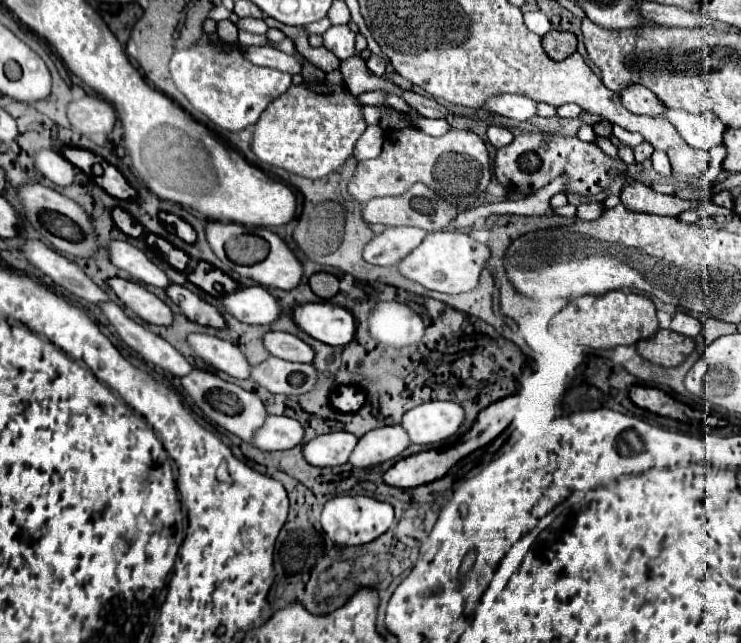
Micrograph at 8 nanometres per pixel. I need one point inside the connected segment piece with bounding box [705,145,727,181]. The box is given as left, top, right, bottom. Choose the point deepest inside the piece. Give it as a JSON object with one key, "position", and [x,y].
{"position":[718,154]}

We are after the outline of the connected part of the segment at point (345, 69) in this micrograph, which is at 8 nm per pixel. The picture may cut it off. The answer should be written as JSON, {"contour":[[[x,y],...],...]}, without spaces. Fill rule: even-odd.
{"contour":[[[357,55],[341,61],[341,73],[345,77],[345,85],[347,89],[357,97],[365,91],[385,91],[385,93],[393,93],[393,95],[399,95],[403,97],[407,103],[411,99],[415,99],[415,93],[413,91],[405,91],[401,89],[399,85],[395,85],[393,81],[389,81],[387,77],[379,77],[375,73],[371,73],[365,65],[365,61]]]}

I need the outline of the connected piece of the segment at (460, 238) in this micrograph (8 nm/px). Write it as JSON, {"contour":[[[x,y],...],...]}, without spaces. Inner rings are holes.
{"contour":[[[435,231],[427,233],[421,245],[415,247],[405,259],[401,259],[397,267],[399,273],[403,273],[407,279],[417,281],[427,289],[441,293],[465,293],[477,285],[487,257],[489,249],[461,231]]]}

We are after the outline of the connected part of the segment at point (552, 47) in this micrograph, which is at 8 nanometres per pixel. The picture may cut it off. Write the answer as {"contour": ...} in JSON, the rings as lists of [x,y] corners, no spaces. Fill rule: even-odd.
{"contour":[[[549,31],[545,37],[543,37],[543,49],[545,53],[555,59],[555,61],[561,61],[569,55],[575,53],[577,49],[577,37],[573,33],[561,33],[561,31]]]}

